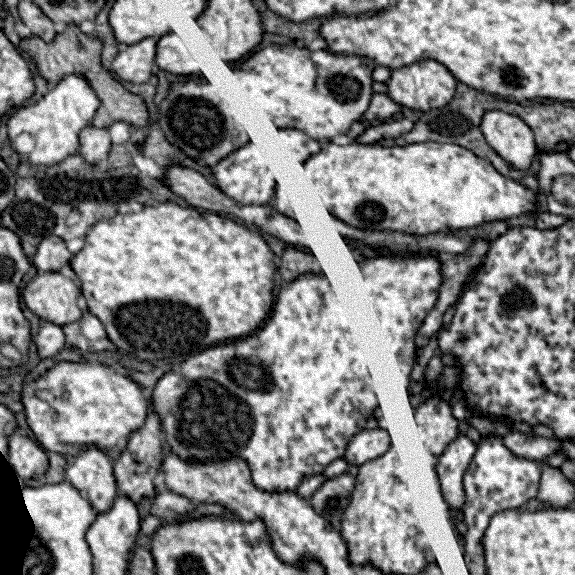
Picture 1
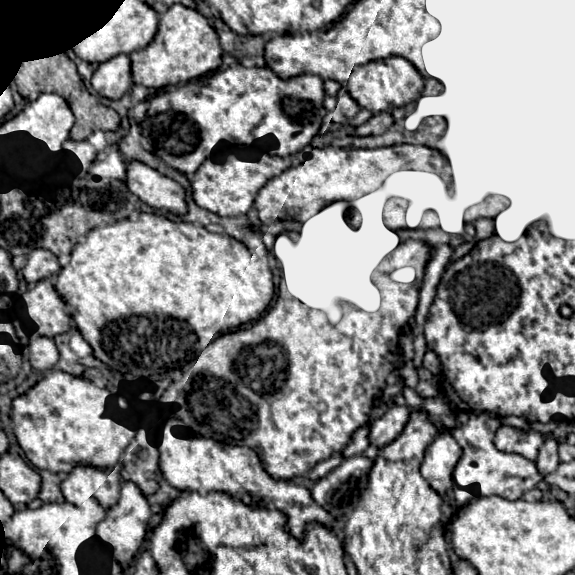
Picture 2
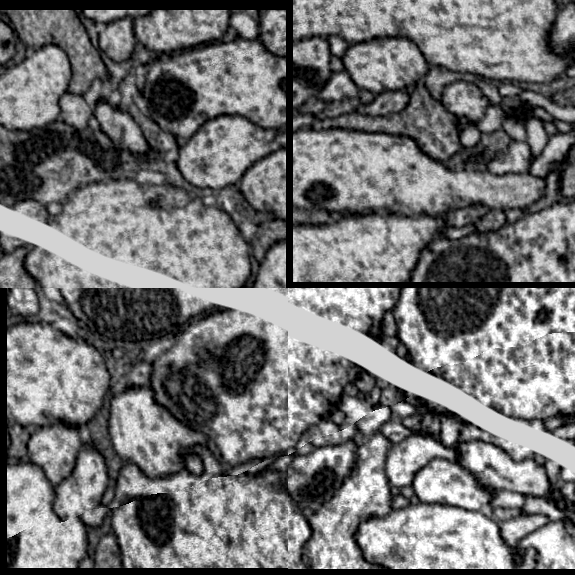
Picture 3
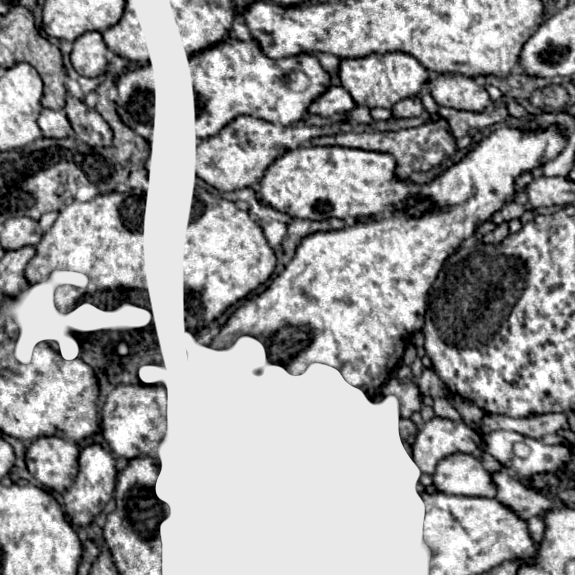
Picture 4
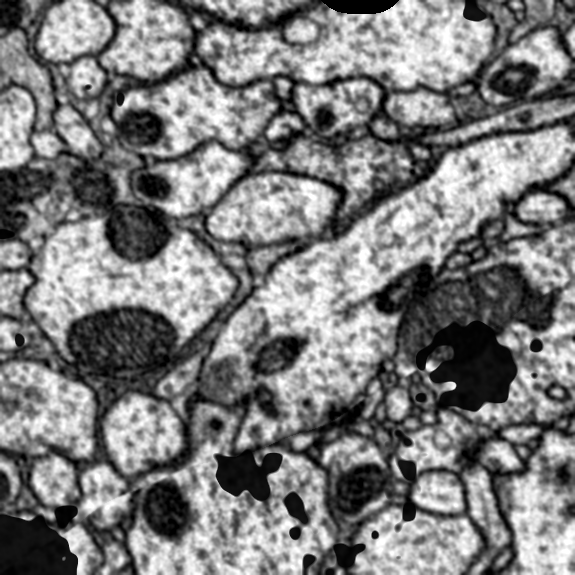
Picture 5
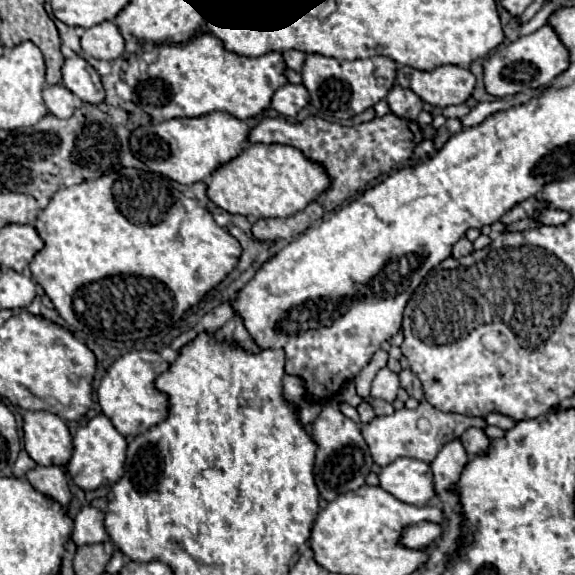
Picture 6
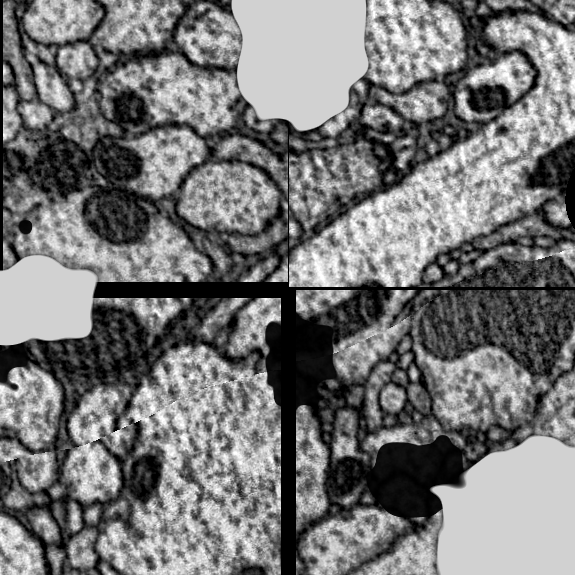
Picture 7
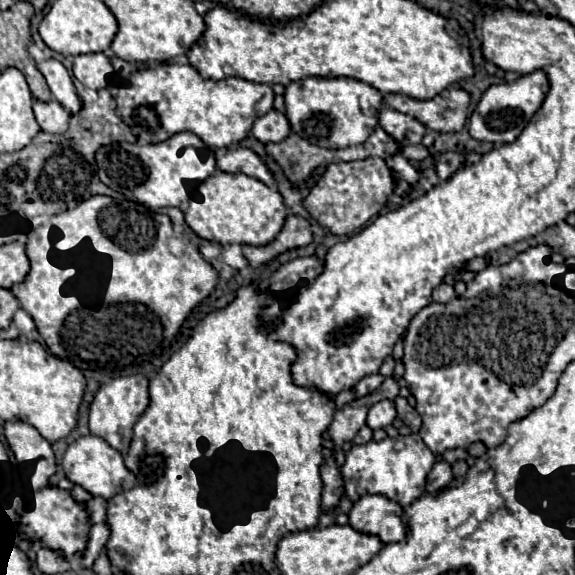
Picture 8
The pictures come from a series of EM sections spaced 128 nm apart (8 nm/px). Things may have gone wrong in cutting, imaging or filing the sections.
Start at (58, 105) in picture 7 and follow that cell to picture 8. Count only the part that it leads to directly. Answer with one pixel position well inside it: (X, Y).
(64, 91)

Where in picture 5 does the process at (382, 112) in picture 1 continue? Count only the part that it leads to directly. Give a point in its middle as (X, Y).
(286, 126)

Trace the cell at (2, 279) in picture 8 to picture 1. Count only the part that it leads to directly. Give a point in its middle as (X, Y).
(52, 296)

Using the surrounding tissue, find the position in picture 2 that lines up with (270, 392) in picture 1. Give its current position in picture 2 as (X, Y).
(272, 385)

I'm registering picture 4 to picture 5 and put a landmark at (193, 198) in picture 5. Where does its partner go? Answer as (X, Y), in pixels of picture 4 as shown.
(235, 171)

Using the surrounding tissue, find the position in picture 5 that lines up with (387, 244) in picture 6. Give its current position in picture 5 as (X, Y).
(379, 267)

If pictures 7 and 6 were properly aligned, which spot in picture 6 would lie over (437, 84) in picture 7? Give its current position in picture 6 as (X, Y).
(461, 64)

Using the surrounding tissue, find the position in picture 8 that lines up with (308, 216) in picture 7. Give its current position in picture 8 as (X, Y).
(326, 226)

